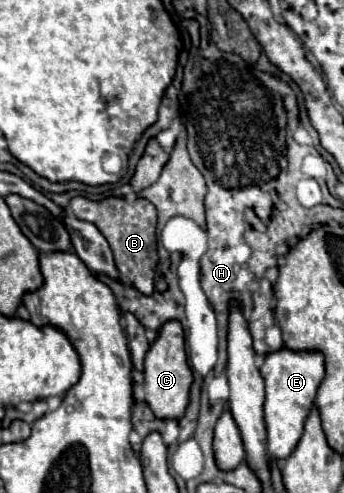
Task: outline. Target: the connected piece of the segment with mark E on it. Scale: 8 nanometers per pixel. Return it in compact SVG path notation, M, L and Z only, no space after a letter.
M287 347L273 351L265 357L261 367L261 377L265 381L265 423L267 423L267 451L273 461L287 459L297 447L303 425L311 407L315 403L317 389L325 377L325 365L321 353L315 351L289 351Z

